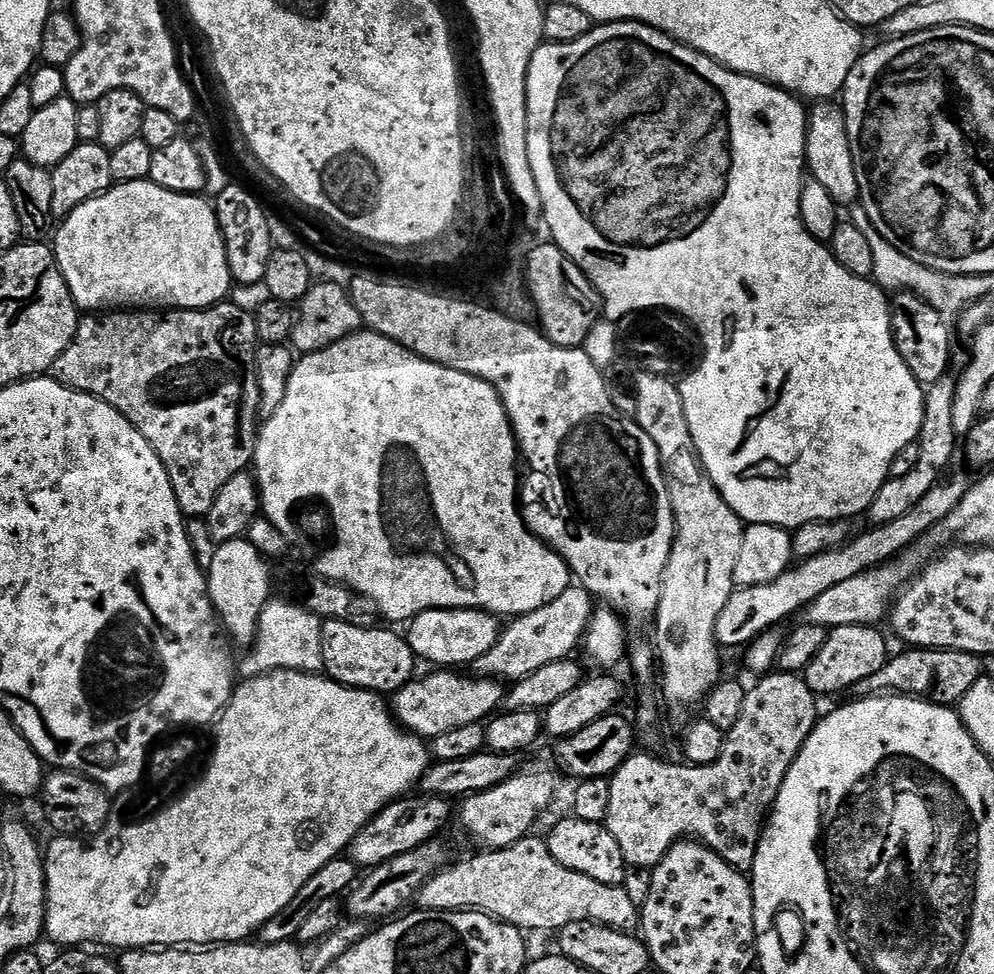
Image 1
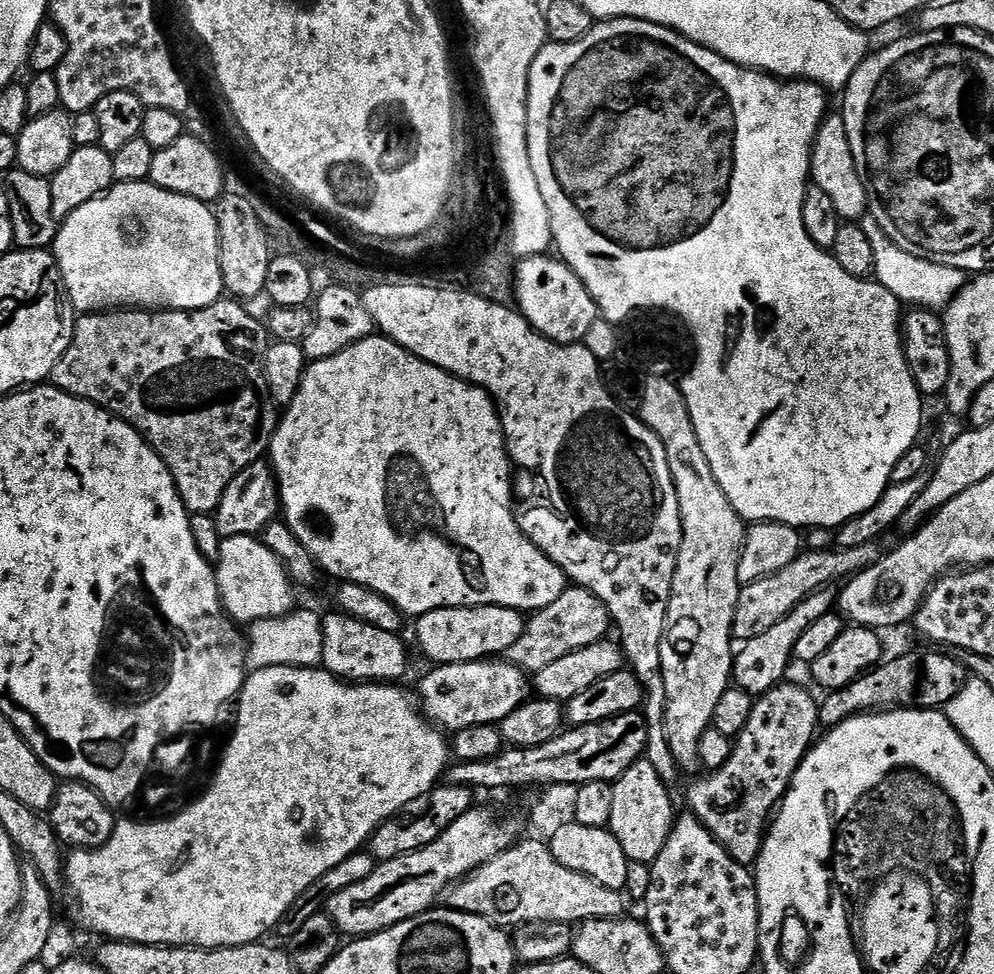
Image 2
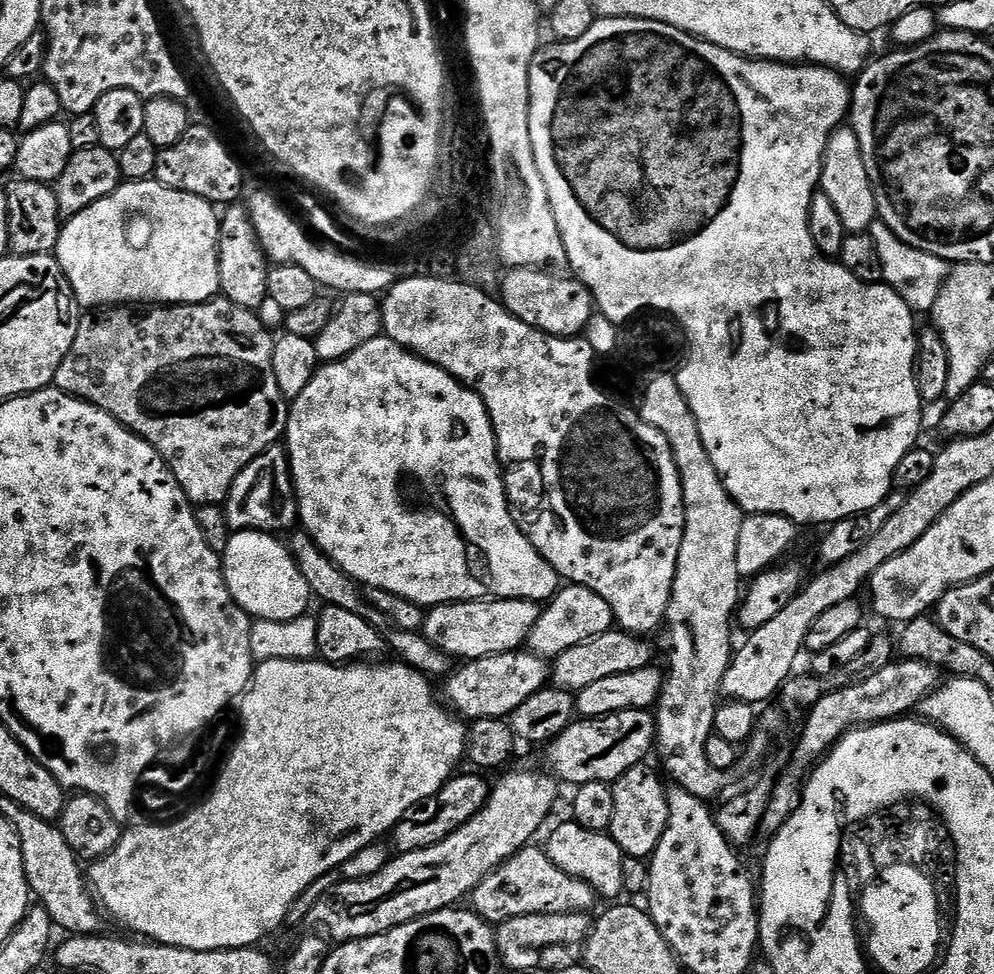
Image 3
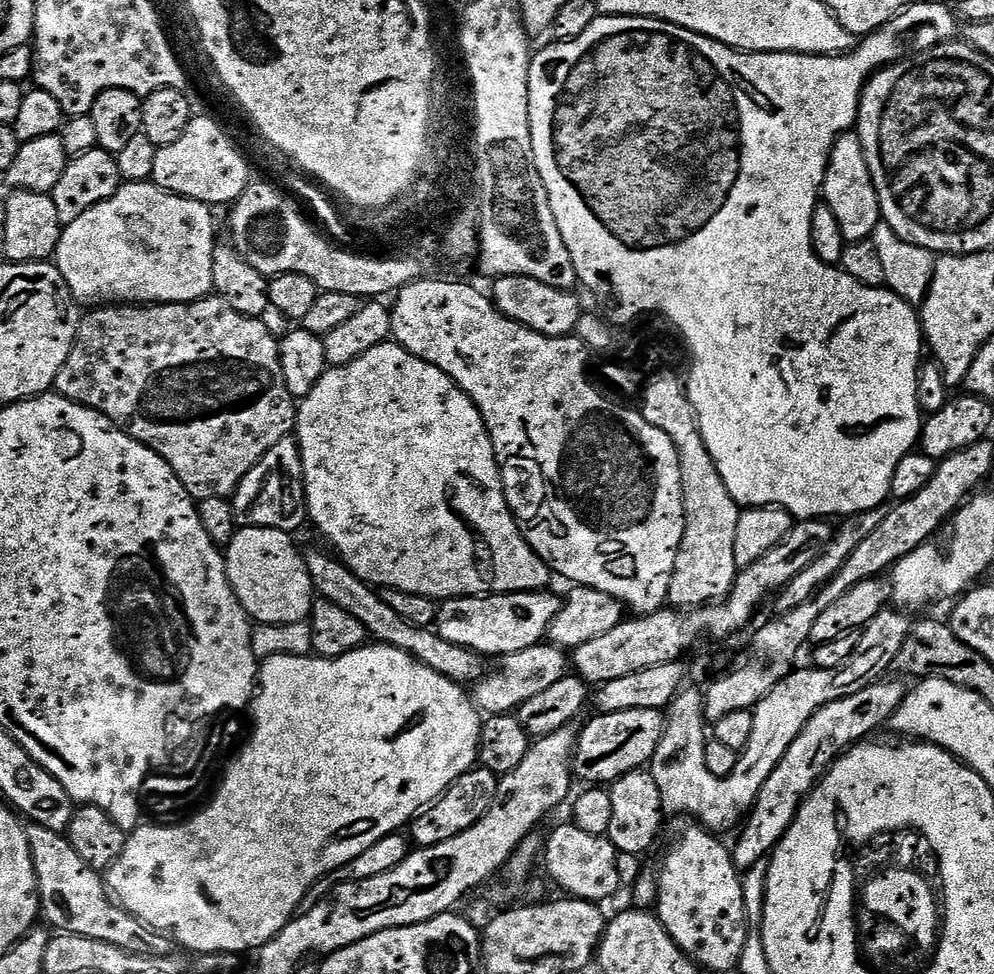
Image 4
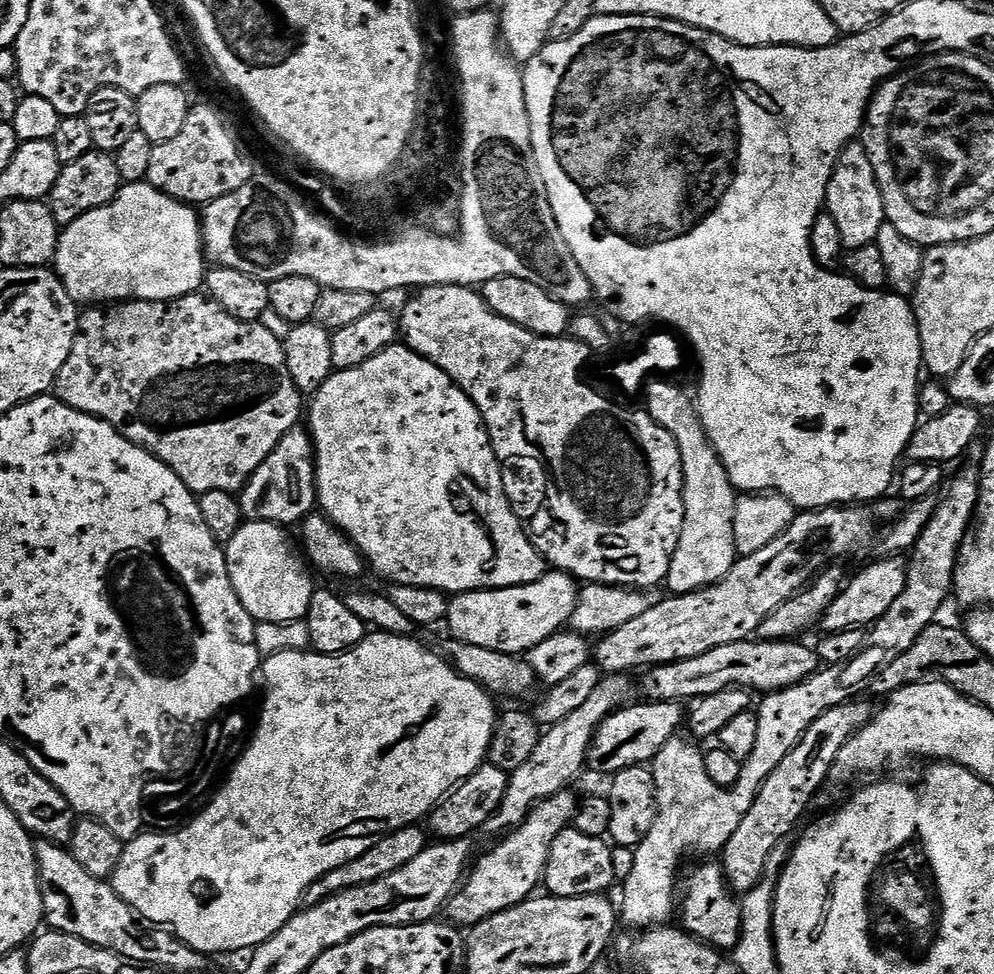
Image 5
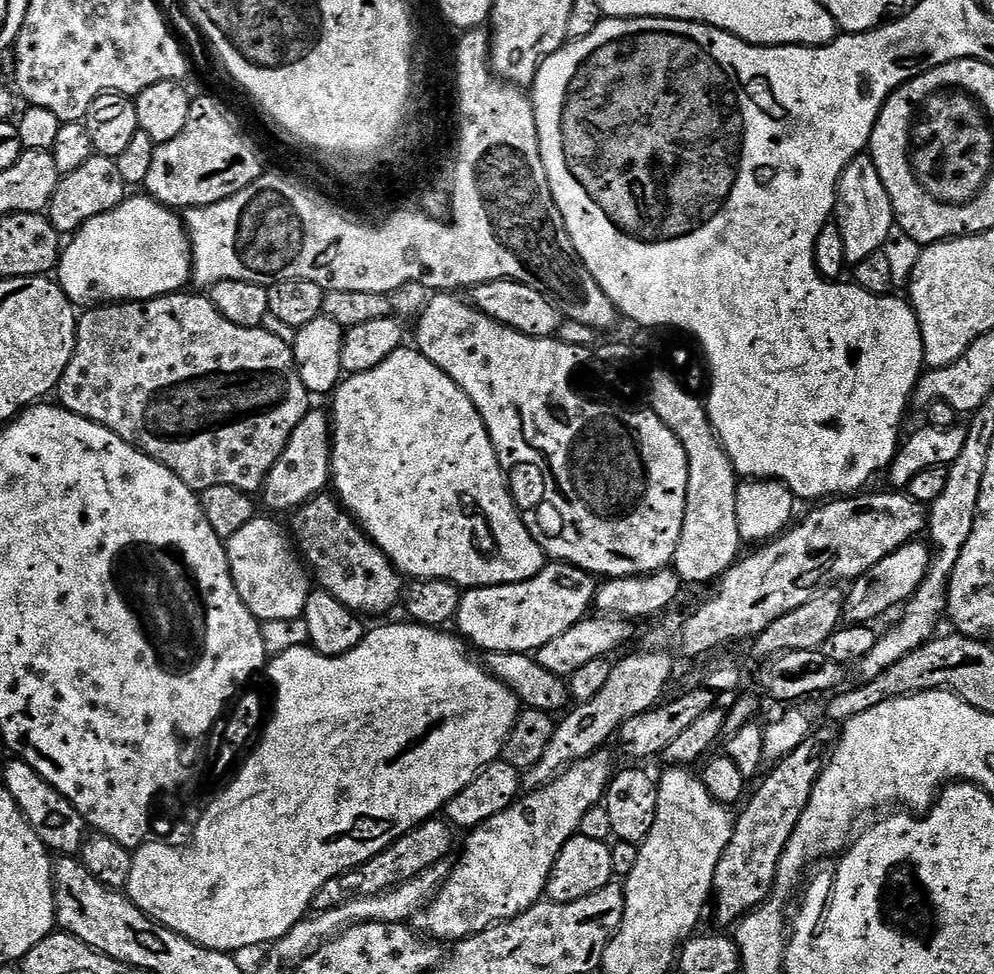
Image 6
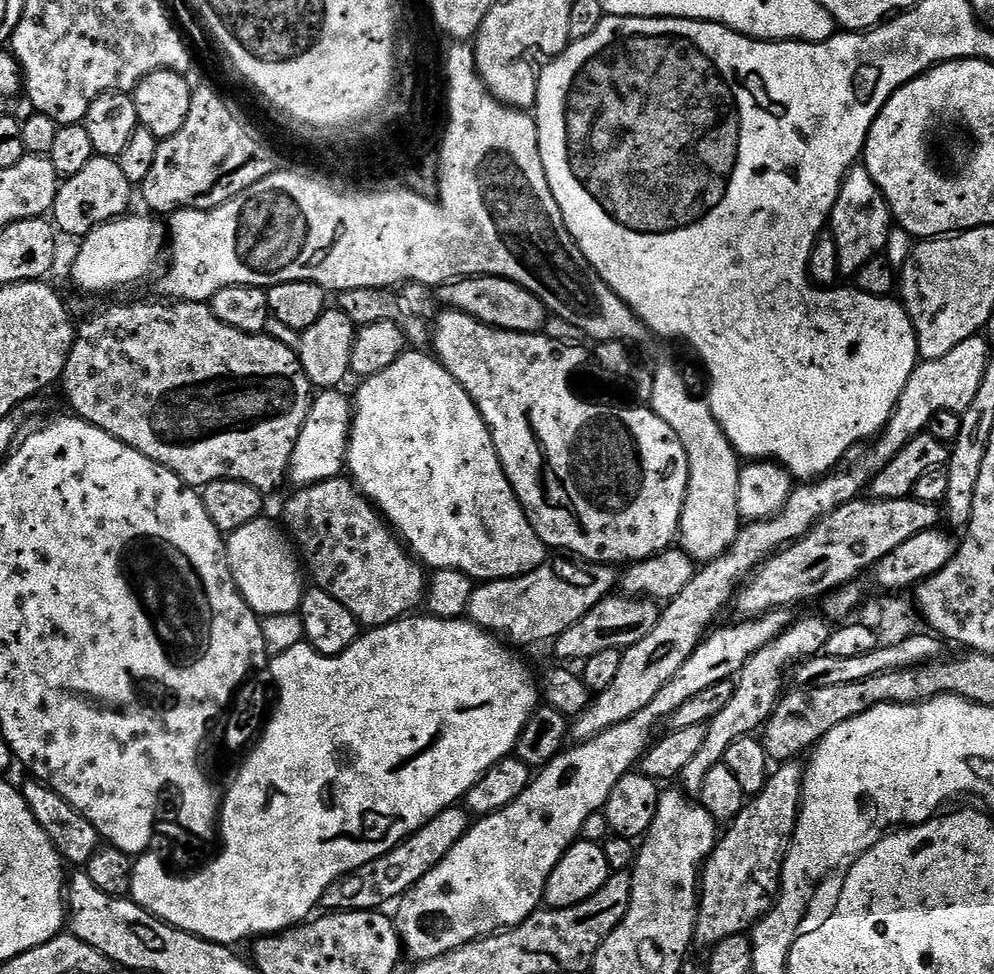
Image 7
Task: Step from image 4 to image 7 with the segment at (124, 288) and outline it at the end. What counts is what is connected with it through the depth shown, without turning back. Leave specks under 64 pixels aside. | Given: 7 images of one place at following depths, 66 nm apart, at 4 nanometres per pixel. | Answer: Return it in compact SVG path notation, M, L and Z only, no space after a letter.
M151 215L121 216L109 224L98 226L79 241L76 261L72 264L72 280L84 292L112 292L127 284L136 284L152 272L160 256L162 244L166 242L166 228Z

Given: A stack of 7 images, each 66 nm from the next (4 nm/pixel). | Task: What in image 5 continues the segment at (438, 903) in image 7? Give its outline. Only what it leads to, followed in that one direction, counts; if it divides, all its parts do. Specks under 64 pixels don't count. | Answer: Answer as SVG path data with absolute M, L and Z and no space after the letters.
M565 790L536 804L532 807L532 813L501 839L505 839L501 844L494 845L492 852L471 865L462 887L446 905L447 919L453 925L471 926L502 910L510 910L529 899L541 887L554 838L558 838L558 834L562 834L562 830L573 823L578 803L578 796L574 793Z

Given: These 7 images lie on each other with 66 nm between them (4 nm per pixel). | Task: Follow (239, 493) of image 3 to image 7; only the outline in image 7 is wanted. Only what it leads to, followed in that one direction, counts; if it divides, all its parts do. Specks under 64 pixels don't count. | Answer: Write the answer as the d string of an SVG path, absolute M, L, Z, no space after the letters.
M324 390L313 399L310 414L306 414L306 422L302 426L302 432L298 434L298 442L294 446L294 454L290 458L288 467L288 476L296 486L334 480L345 471L348 434L354 404L342 393L343 391L340 390Z

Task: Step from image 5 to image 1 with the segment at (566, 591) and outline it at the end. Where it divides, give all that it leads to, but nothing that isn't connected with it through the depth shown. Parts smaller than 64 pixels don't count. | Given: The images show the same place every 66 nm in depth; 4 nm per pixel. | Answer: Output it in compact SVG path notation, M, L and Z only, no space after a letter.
M431 608L422 614L415 616L407 625L406 639L413 654L421 661L424 660L428 666L443 666L445 669L452 670L456 664L475 665L478 658L482 658L482 654L486 654L486 650L490 650L490 646L494 646L494 642L498 642L502 631L502 624L497 617L491 612L480 612L476 608Z

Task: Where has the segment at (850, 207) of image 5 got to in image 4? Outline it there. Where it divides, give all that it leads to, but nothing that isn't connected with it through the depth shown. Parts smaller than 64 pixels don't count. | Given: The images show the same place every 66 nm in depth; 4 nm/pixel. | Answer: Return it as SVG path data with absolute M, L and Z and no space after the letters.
M855 130L844 132L832 147L832 153L828 156L828 169L824 175L822 200L834 213L845 241L855 242L874 236L875 228L882 221L880 203L874 190L874 182L870 178L870 166L866 166L866 154L860 135Z

